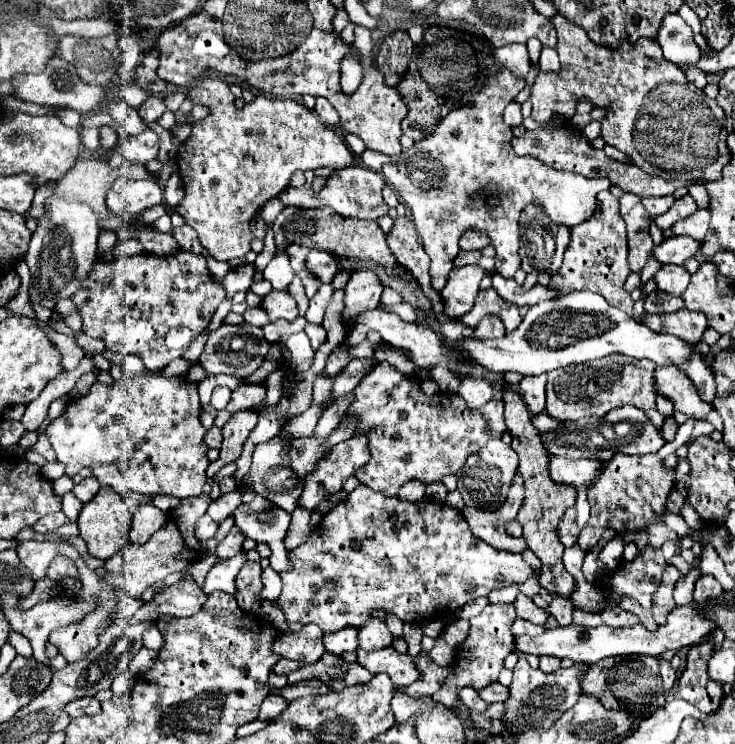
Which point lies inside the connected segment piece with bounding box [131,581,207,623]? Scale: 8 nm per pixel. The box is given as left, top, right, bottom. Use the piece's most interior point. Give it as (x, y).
(186, 598)

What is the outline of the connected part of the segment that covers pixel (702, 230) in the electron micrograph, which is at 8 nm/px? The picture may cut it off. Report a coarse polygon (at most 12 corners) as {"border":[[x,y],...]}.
{"border":[[697,209],[671,227],[673,235],[703,241],[709,229],[709,211]]}

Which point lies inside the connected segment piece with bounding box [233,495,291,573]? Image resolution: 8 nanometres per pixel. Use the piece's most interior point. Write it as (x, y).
(260, 520)

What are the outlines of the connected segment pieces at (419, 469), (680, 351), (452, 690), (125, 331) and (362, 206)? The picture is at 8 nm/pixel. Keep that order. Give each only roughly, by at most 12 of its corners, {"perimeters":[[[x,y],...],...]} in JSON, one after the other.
{"perimeters":[[[379,363],[353,391],[385,495],[455,475],[505,433],[503,401],[427,397]],[[599,293],[533,305],[457,359],[541,375],[611,353],[674,363],[703,401],[715,373],[687,341],[653,333]],[[489,603],[471,619],[453,675],[433,701],[453,707],[459,689],[497,681],[513,651],[513,605]],[[185,249],[97,259],[83,331],[149,371],[187,351],[225,289]],[[349,165],[327,177],[319,195],[285,189],[285,207],[331,207],[339,215],[371,219],[389,207],[385,177]]]}

